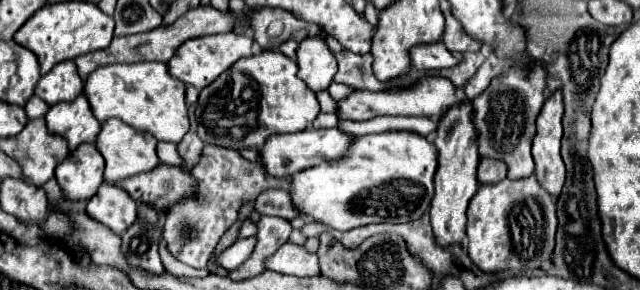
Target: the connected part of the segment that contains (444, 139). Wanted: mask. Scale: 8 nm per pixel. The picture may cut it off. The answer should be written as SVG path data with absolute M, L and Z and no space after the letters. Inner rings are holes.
M465 100L463 106L455 106L447 118L439 120L439 130L435 132L435 146L439 152L439 166L435 174L435 196L431 202L431 226L435 234L435 242L441 248L463 244L465 240L465 210L473 194L477 192L477 134L471 124L471 102Z

